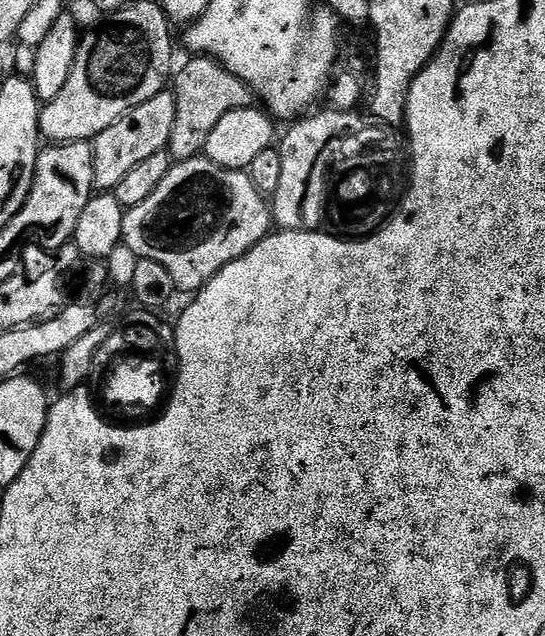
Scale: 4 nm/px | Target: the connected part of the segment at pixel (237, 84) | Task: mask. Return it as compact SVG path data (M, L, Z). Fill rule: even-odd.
M193 55L192 60L184 64L180 73L174 76L176 93L176 113L174 114L174 130L170 130L170 142L167 153L173 161L195 160L203 153L206 138L210 138L214 126L239 108L251 108L254 104L254 93L248 85L242 83L237 76L230 74L211 56Z

